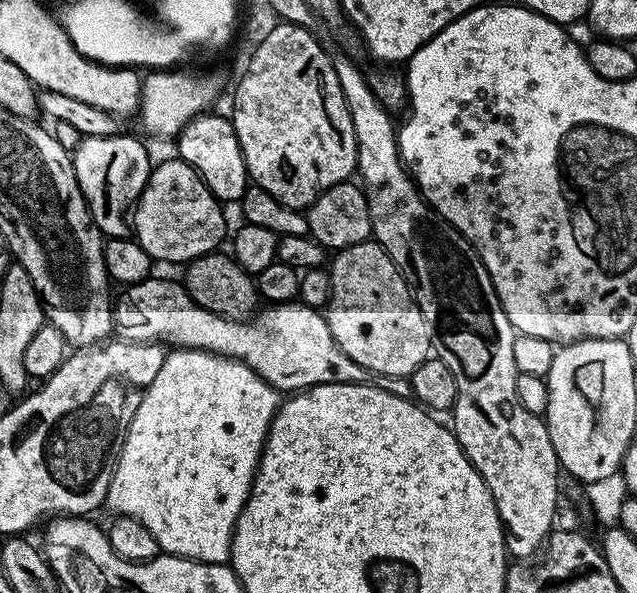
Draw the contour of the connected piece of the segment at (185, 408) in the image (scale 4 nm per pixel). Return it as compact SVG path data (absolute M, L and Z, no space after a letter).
M178 348L170 351L163 366L159 366L159 374L155 374L155 382L151 382L151 386L143 394L139 410L135 410L135 418L131 418L131 426L121 444L121 453L117 455L117 465L113 471L109 492L105 495L104 507L110 508L117 516L130 516L147 530L151 530L151 534L155 534L159 542L162 553L208 564L229 564L233 527L237 524L239 514L249 497L253 475L257 472L257 464L261 461L261 451L269 433L269 423L273 421L278 407L277 389L270 386L262 376L255 374L255 370L251 370L251 366L247 366L242 360L233 360L230 356L217 356L213 352L204 352L198 348Z

